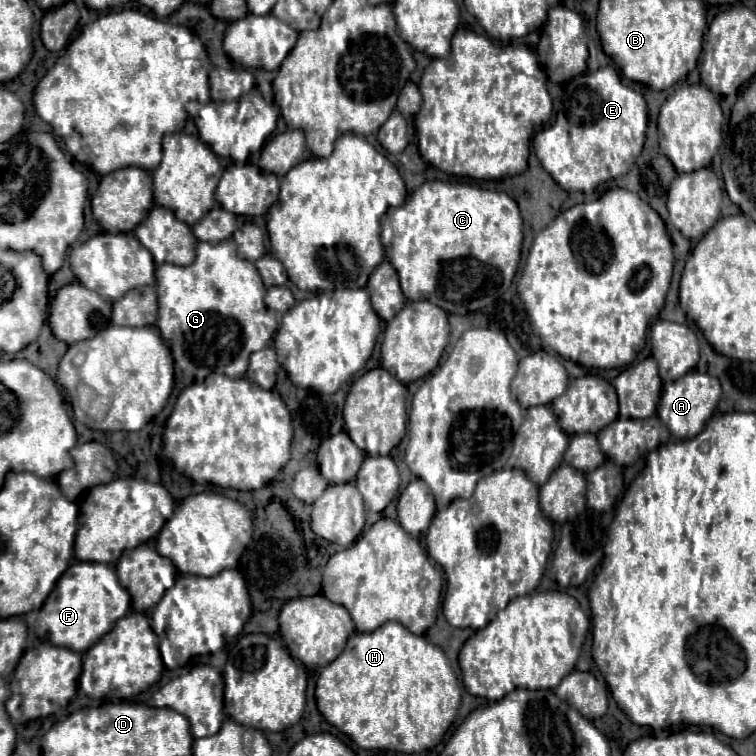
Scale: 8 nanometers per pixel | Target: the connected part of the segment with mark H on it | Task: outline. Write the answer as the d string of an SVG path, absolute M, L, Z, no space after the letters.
M386 622L370 634L352 634L342 654L322 668L316 682L316 704L320 714L340 732L348 734L360 748L412 754L434 748L442 742L458 714L460 688L446 654L438 646L430 644L424 636L410 634L398 622Z

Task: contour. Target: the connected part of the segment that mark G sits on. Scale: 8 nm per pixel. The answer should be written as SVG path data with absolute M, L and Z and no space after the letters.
M232 238L218 244L198 242L196 260L190 266L162 264L156 268L156 326L168 342L176 366L198 382L212 370L242 378L250 354L262 350L278 328L276 314L264 304L266 288L256 266L240 258L236 248Z

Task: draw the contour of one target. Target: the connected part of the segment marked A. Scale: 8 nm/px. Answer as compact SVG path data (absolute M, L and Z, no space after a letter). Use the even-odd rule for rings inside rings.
M692 370L674 382L662 382L658 418L668 426L668 430L676 438L694 438L704 428L708 418L714 414L718 400L720 400L718 378Z

